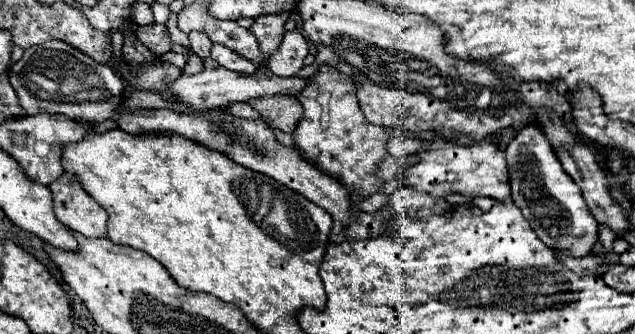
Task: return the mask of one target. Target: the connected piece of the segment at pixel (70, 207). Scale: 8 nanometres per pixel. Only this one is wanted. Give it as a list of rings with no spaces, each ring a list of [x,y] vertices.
[[[62,174],[50,186],[54,196],[56,218],[70,230],[86,238],[104,238],[106,236],[106,210],[92,202],[92,198],[80,188],[76,176]]]

